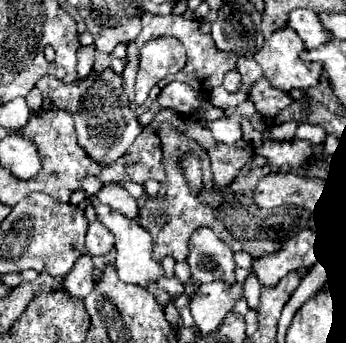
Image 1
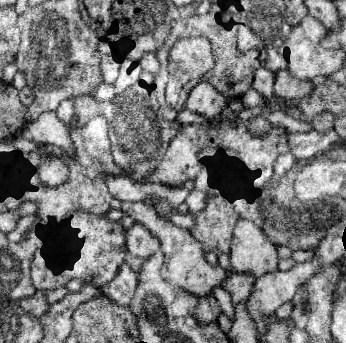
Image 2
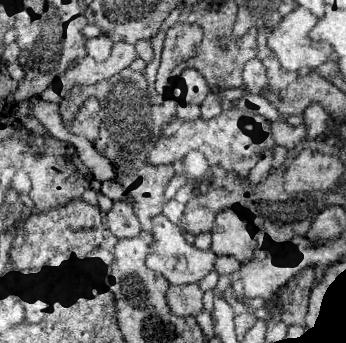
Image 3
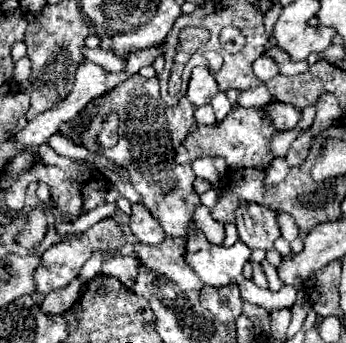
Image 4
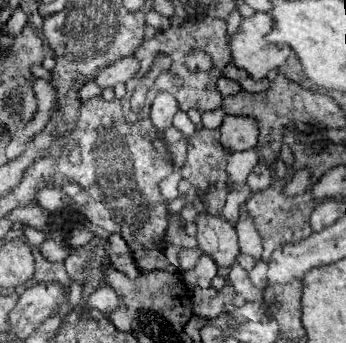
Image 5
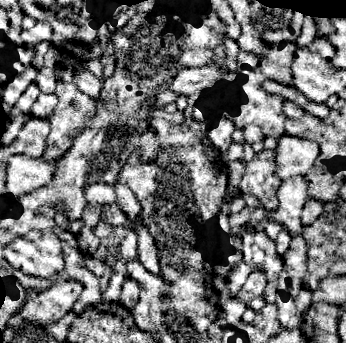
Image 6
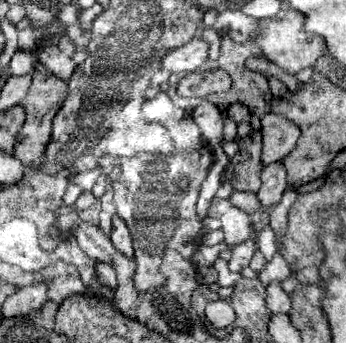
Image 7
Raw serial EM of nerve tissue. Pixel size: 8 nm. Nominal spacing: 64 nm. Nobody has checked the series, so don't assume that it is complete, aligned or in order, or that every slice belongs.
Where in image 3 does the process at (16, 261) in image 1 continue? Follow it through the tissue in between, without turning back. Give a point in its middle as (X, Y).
(75, 229)

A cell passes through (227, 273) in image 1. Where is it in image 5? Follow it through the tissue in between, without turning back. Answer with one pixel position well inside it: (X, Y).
(217, 238)

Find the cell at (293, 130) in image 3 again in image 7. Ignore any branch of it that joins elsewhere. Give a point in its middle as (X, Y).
(279, 137)

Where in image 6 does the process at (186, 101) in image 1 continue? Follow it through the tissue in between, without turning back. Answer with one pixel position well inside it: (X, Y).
(221, 133)

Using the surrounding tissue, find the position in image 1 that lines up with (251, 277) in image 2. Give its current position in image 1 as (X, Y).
(206, 280)

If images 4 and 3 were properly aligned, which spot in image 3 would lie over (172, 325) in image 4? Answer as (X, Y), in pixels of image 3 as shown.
(136, 321)

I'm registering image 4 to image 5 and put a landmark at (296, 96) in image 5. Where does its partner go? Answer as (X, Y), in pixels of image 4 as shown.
(335, 78)

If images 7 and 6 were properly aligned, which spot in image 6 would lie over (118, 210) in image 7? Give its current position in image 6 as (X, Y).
(144, 225)

